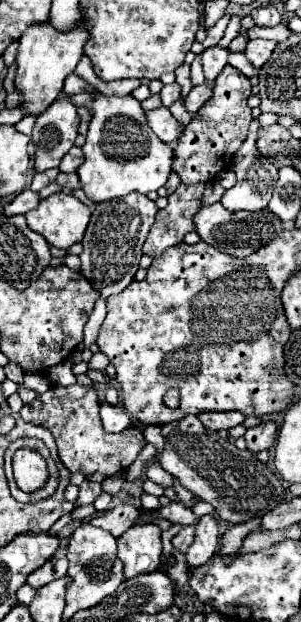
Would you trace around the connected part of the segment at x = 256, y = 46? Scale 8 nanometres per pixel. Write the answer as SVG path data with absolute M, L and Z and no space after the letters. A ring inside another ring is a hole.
M249 40L245 56L253 64L253 68L261 68L267 62L267 58L271 56L271 52L275 50L275 46L277 46L277 42L273 42L273 40Z

